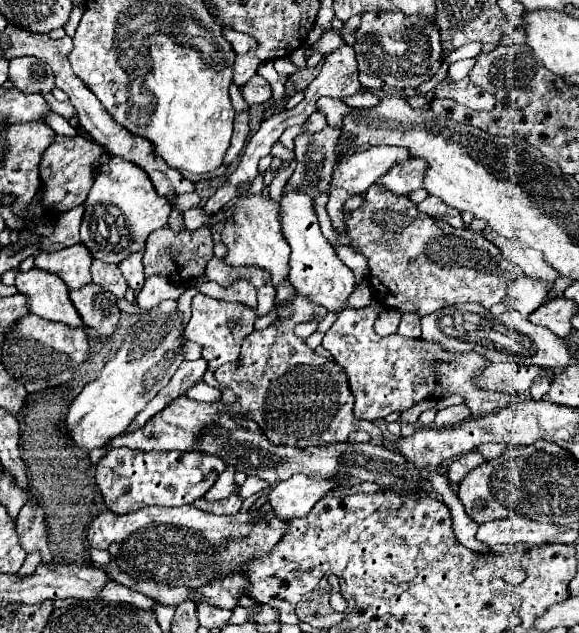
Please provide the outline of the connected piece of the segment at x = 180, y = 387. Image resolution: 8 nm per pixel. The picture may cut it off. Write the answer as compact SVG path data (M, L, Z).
M197 359L197 361L183 361L181 367L177 369L177 373L173 375L173 379L169 381L167 387L163 387L155 399L143 409L143 413L139 413L135 417L135 421L127 427L127 433L133 433L137 429L141 429L153 415L161 413L173 399L185 395L195 383L203 381L203 375L207 371L207 361L203 359Z

